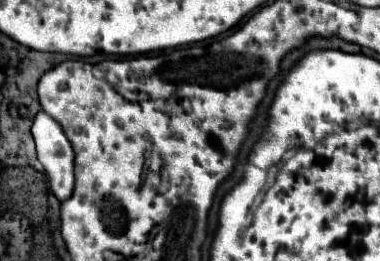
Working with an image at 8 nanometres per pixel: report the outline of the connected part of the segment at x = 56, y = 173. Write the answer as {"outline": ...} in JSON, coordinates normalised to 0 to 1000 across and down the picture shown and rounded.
{"outline":[[[103,425],[87,464],[87,525],[97,548],[97,602],[124,655],[129,716],[155,770],[171,770],[192,739],[192,617],[197,586],[171,525],[161,479],[118,425]]]}

